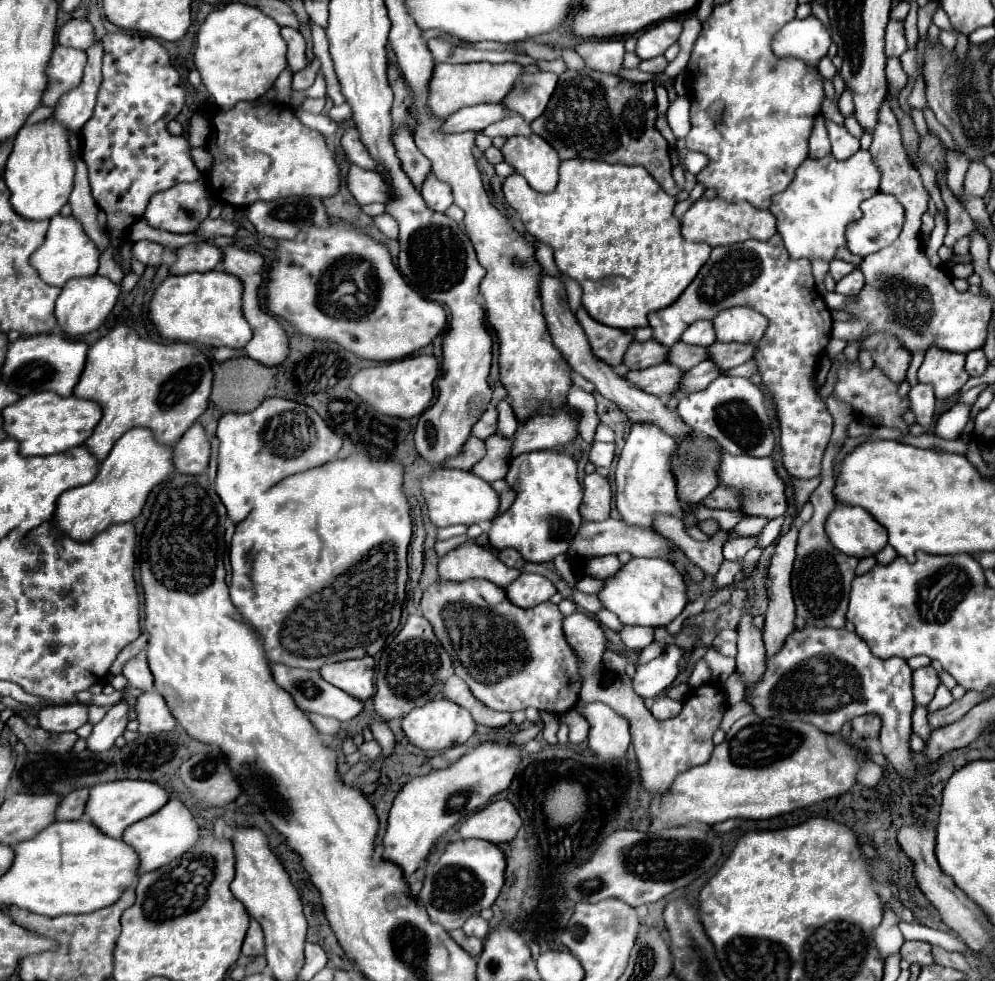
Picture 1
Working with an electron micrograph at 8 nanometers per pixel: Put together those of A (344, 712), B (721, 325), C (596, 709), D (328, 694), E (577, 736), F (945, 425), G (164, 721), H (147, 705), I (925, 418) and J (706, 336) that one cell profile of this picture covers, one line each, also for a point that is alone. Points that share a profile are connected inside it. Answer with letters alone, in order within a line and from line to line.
A D
B
C
E
F
G H
I
J

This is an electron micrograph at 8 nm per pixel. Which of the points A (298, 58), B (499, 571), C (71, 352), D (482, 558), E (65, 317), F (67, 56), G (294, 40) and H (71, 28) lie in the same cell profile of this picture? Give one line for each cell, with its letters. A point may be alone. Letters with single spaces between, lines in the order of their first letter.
A G
B D
C
E
F
H

